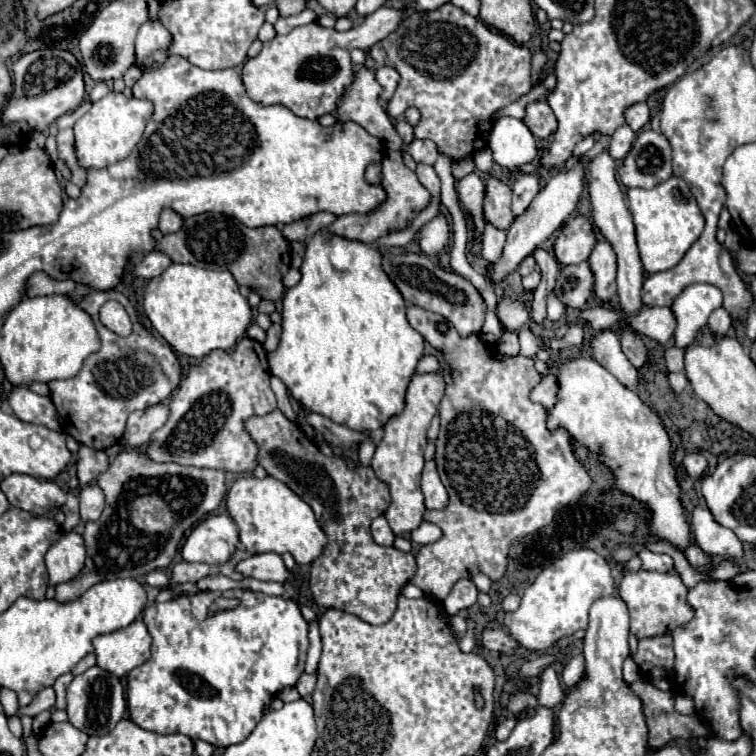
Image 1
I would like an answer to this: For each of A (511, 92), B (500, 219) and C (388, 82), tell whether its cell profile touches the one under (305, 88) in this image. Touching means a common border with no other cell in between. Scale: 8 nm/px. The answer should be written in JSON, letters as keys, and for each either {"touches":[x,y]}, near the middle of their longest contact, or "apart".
{"A":{"touches":[391,32]},"B":"apart","C":"apart"}

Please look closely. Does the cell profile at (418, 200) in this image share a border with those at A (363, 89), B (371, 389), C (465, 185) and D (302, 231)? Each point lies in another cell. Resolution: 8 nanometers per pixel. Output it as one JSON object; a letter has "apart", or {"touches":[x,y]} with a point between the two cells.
{"A":{"touches":[395,150]},"B":{"touches":[348,238]},"C":"apart","D":{"touches":[330,222]}}

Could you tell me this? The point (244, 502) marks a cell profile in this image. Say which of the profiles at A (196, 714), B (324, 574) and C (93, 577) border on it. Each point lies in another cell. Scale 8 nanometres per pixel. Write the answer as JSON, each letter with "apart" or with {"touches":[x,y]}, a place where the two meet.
{"A":"apart","B":{"touches":[311,510]},"C":{"touches":[224,494]}}

